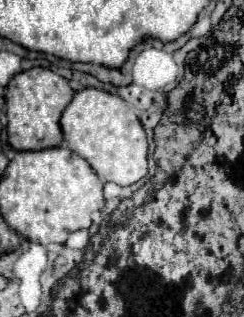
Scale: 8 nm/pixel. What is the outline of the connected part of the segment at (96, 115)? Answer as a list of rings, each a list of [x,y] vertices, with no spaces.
[[[82,89],[64,109],[60,125],[68,147],[84,157],[102,181],[134,185],[148,175],[148,139],[138,115],[122,97],[100,89]]]

